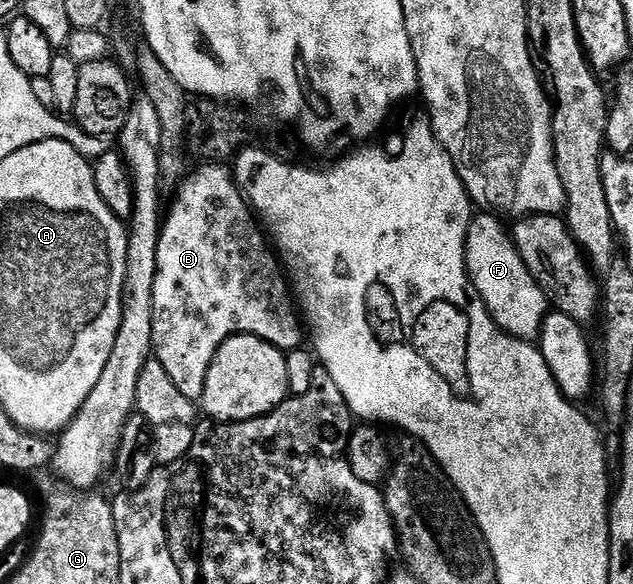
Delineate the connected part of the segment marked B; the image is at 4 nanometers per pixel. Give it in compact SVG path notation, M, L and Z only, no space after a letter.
M204 166L197 172L193 178L188 178L184 182L184 188L180 195L176 198L176 207L172 211L167 211L166 221L162 226L162 237L160 239L160 252L158 254L158 272L156 273L155 284L155 312L152 318L152 333L158 330L164 330L164 343L156 346L154 350L155 357L165 366L166 372L177 383L188 398L193 400L203 399L204 381L208 375L210 364L216 358L216 354L222 348L225 341L234 334L257 334L259 338L265 338L268 342L281 348L289 348L288 346L296 346L300 342L300 334L296 331L296 326L292 322L276 322L276 310L272 306L268 306L265 310L255 310L252 306L244 303L246 296L245 286L236 286L236 230L232 230L232 222L236 222L236 218L240 218L240 197L242 197L241 187L238 185L231 169L227 170L224 166Z

